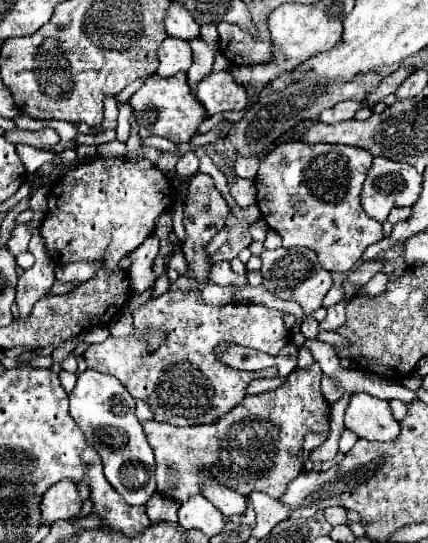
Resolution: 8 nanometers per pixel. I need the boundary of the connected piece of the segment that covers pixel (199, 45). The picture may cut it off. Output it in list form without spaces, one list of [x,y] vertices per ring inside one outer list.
[[[196,38],[196,40],[190,40],[188,42],[192,52],[194,52],[194,64],[190,66],[188,70],[188,82],[190,82],[190,88],[192,92],[196,92],[196,82],[202,80],[206,74],[212,72],[212,66],[214,66],[214,54],[216,54],[216,46],[210,46],[208,42],[204,42],[202,38]]]

